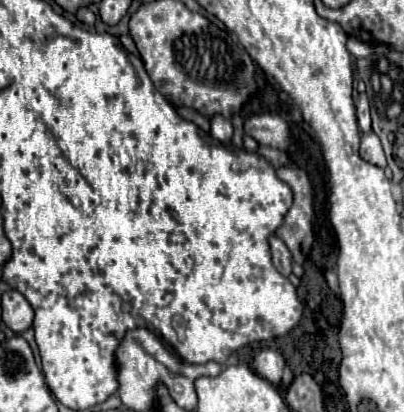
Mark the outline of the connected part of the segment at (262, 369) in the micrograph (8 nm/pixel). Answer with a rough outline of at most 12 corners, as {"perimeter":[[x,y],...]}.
{"perimeter":[[280,351],[254,355],[254,369],[272,385],[280,383],[286,361]]}

